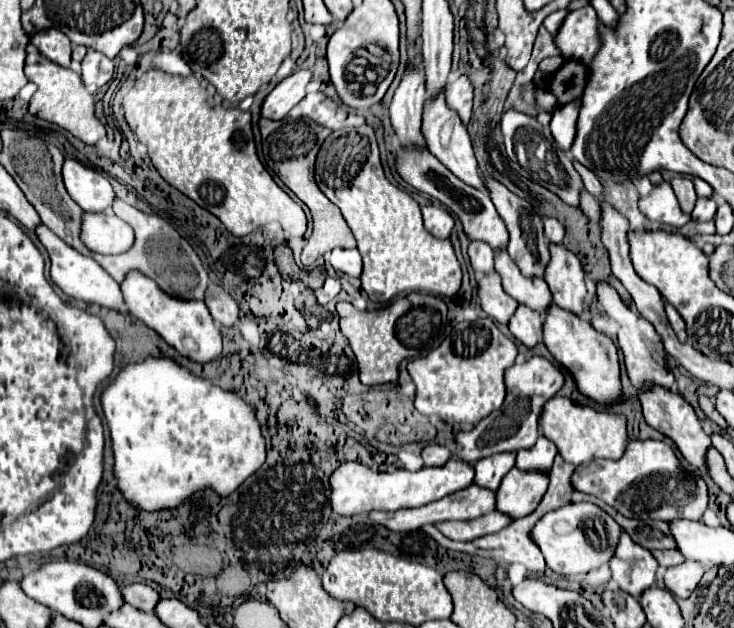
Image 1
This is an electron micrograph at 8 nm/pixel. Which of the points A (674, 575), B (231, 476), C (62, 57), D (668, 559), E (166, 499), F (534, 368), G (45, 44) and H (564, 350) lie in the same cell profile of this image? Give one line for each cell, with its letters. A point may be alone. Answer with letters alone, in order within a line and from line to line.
A
B E
C G
D
F
H

